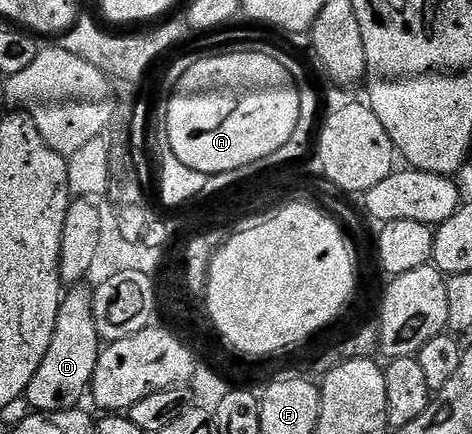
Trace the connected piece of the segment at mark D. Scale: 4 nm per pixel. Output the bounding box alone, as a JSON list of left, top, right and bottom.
[24,285,100,412]

